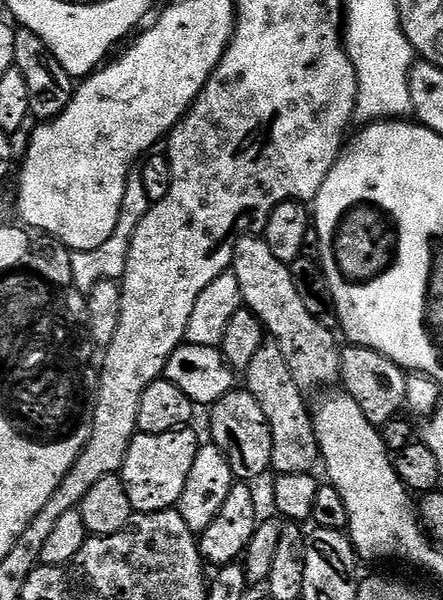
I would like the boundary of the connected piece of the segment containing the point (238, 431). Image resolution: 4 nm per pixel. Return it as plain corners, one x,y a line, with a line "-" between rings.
233,390
226,393
220,401
211,405
212,436
211,443
226,454
226,462
230,462
233,477
240,482
253,482
272,466
272,439
270,426
266,422
266,414
262,414
262,406
254,402
254,394
247,390

